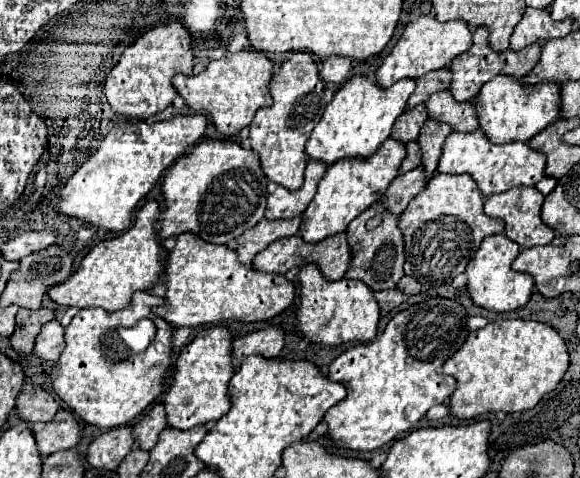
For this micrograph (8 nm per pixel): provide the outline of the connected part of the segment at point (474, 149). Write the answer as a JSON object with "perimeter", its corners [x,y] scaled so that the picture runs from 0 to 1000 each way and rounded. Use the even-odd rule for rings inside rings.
{"perimeter":[[[819,270],[812,278],[791,278],[781,274],[764,303],[764,324],[757,333],[757,362],[809,362],[822,387],[829,391],[833,408],[867,404],[891,387],[922,387],[940,370],[940,324],[933,316],[922,316],[912,308],[912,299],[902,295],[881,295],[881,299],[843,299],[833,270]]]}

